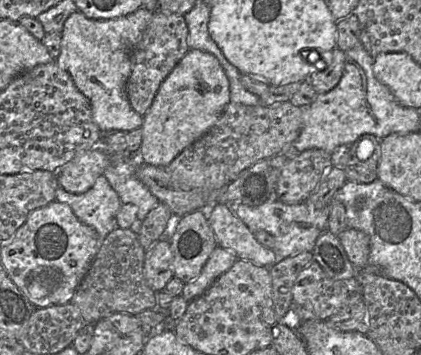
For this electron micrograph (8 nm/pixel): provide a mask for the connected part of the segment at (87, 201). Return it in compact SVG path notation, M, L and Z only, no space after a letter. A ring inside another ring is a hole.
M104 175L99 176L94 185L81 194L67 192L59 186L55 200L69 205L75 216L92 227L101 240L118 227L116 215L122 203Z

